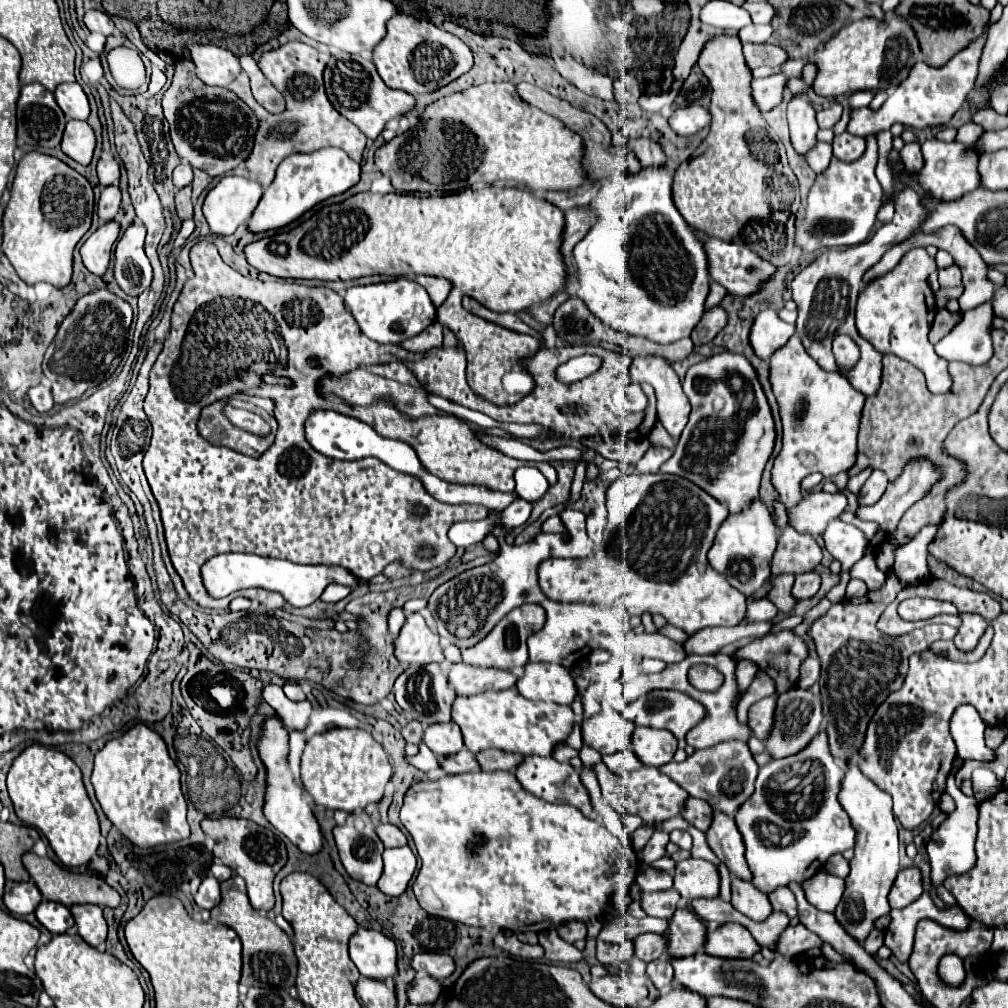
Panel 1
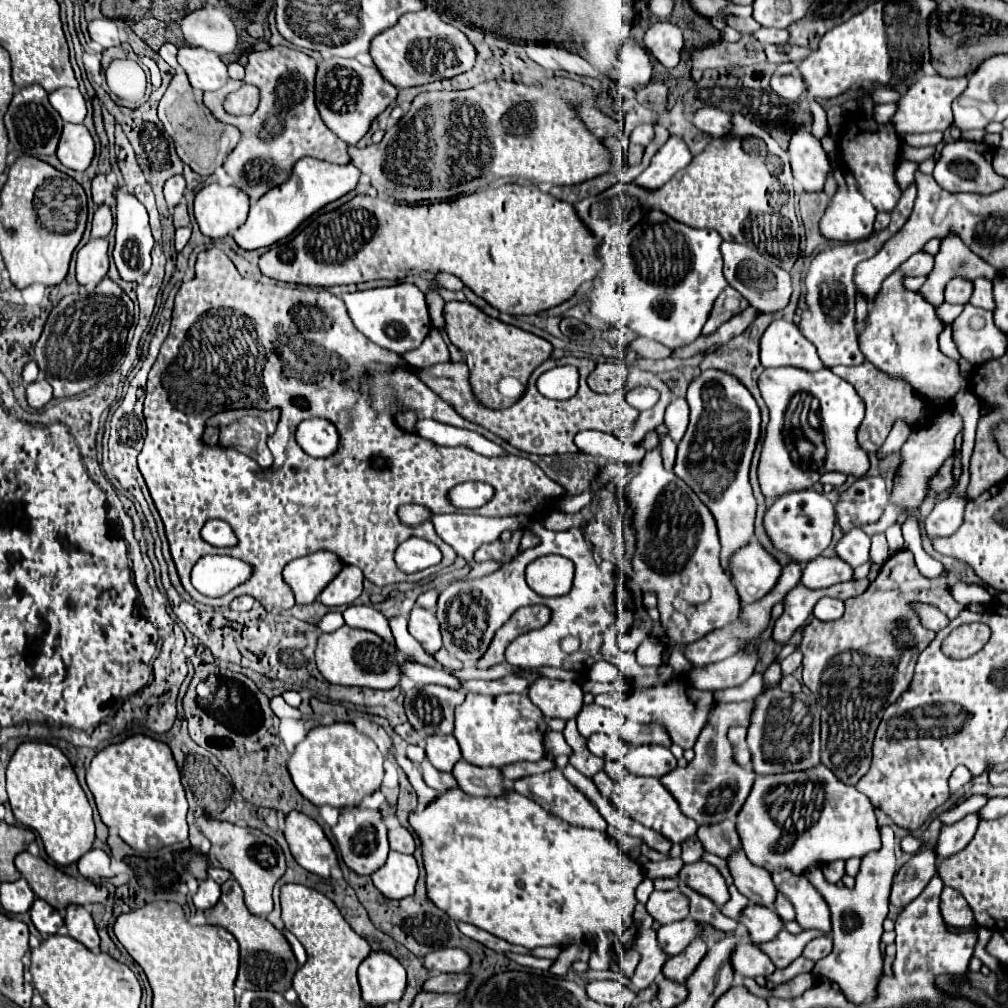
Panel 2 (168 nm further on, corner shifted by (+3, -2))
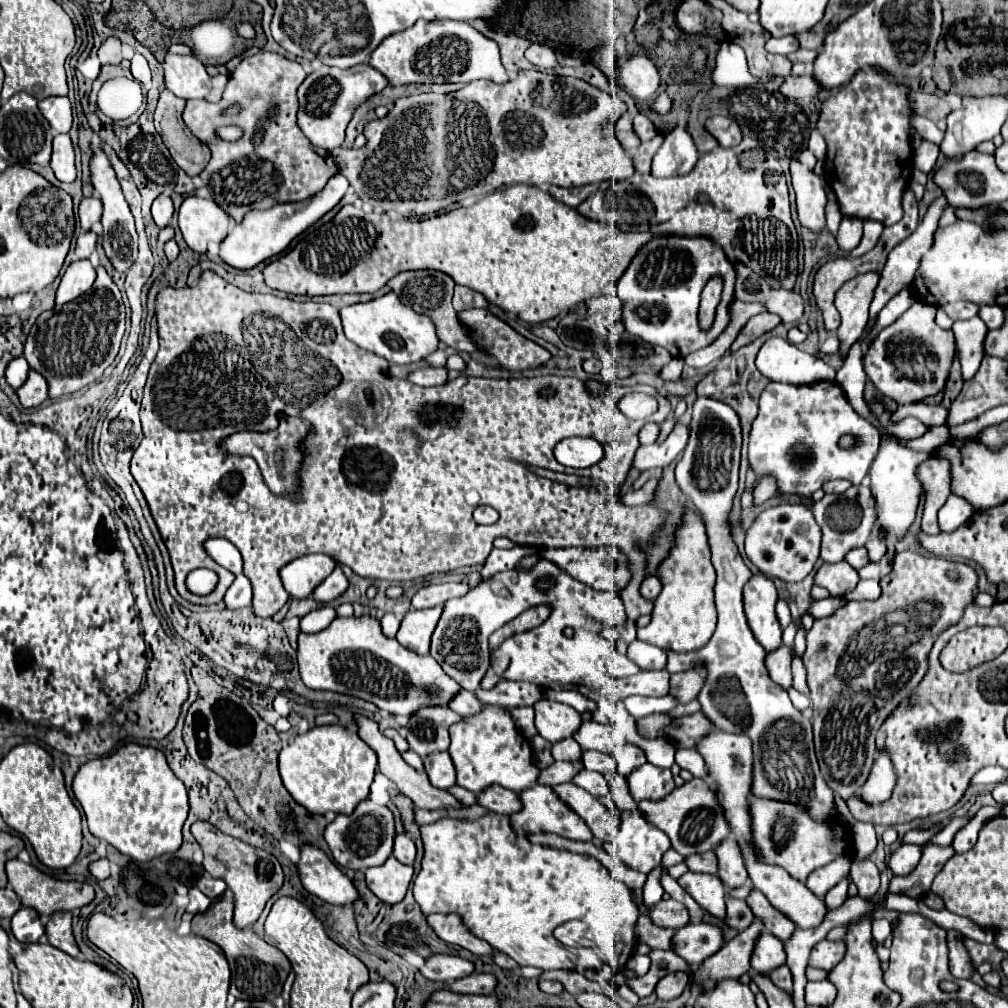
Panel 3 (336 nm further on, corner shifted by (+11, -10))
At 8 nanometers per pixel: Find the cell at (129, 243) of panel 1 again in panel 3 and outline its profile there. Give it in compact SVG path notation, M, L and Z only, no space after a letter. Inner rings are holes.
M93 144L93 152L95 152L95 156L91 160L91 182L93 182L99 198L103 200L103 218L101 218L101 224L103 224L103 248L105 248L105 254L111 260L113 268L117 272L121 272L121 274L127 274L127 270L135 264L135 258L139 254L135 220L133 220L133 214L129 210L129 204L123 198L121 186L117 182L117 176L113 172L105 152L97 144Z

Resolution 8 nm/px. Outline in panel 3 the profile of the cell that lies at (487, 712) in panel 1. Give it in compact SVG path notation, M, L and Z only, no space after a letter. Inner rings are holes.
M487 704L481 708L481 712L463 716L461 722L453 724L449 754L457 768L457 784L471 792L481 792L491 784L521 792L533 786L539 774L529 740L517 730L515 718L509 714L509 710L499 706Z

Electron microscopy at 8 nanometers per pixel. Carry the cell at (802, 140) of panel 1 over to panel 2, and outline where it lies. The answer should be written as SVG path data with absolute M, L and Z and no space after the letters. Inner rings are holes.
M799 126L789 144L789 156L791 156L791 168L797 184L813 194L821 192L825 186L825 180L829 174L833 174L833 166L821 148L821 142L803 126Z

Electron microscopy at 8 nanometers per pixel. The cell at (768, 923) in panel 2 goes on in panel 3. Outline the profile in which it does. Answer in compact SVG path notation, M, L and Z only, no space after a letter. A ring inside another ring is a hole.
M761 932L755 940L755 950L751 954L751 968L761 974L767 974L769 970L773 970L781 964L785 964L783 942L779 938L775 938L773 934Z

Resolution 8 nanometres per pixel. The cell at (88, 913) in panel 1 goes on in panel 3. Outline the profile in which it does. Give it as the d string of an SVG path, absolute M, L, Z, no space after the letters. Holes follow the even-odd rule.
M55 912L45 926L45 932L47 932L47 938L49 938L51 946L67 952L69 956L79 958L81 950L75 942L75 936L73 936L71 918L73 918L71 912Z

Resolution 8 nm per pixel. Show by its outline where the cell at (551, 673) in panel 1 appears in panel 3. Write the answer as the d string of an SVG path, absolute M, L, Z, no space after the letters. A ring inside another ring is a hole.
M543 698L533 708L535 708L535 728L551 744L567 736L573 736L581 724L581 714L567 704Z

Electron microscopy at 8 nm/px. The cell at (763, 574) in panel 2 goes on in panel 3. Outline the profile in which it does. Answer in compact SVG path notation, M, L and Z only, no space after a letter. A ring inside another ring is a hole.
M753 574L743 588L743 604L749 628L759 644L769 652L781 646L781 626L775 616L777 590L771 578Z

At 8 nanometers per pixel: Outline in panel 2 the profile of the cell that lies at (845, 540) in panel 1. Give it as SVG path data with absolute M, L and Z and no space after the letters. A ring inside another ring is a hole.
M855 528L841 538L835 550L839 558L843 558L853 568L857 568L869 562L869 546L871 546L871 538L861 528Z

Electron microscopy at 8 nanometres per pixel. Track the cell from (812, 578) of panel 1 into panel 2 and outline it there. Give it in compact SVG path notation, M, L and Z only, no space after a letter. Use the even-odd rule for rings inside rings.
M819 556L815 560L811 560L801 576L801 582L807 588L827 588L839 582L849 582L853 580L853 568L843 562L841 558L825 558Z

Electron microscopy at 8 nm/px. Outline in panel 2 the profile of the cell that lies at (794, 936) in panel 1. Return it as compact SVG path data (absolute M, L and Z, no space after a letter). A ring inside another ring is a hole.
M823 936L823 938L815 938L815 940L811 940L811 942L805 946L803 956L809 958L809 960L815 960L815 962L817 962L817 960L825 958L825 956L829 954L829 950L833 950L833 938Z

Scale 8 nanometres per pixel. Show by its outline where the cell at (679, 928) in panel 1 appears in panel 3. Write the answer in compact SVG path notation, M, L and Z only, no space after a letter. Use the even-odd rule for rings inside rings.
M671 972L667 976L663 976L655 988L655 994L659 1000L673 1000L677 996L681 996L681 992L687 988L689 984L689 972Z

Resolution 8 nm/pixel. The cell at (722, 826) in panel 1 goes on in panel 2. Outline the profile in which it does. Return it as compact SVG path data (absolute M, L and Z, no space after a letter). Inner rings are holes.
M743 852L731 854L729 870L733 874L737 890L751 900L751 904L759 904L765 908L773 908L777 898L777 888L773 886L771 874L765 868L755 866Z

